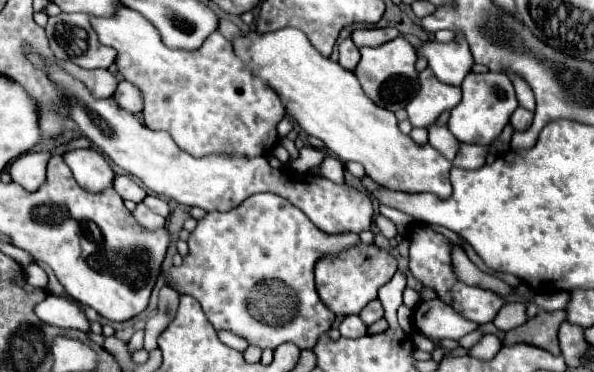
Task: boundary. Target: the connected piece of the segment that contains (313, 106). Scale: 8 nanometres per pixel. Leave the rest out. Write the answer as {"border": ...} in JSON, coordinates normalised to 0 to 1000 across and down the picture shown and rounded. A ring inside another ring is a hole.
{"border":[[[476,75],[446,91],[426,91],[426,81],[419,81],[416,91],[406,86],[392,102],[389,118],[396,151],[412,183],[466,247],[483,312],[497,323],[507,349],[537,371],[574,435],[608,435],[618,473],[655,511],[695,522],[729,516],[753,532],[759,522],[756,457],[763,446],[796,457],[816,441],[820,392],[773,387],[769,425],[756,435],[726,387],[705,392],[689,366],[675,360],[665,306],[621,274],[598,199],[534,140],[500,75]]]}

